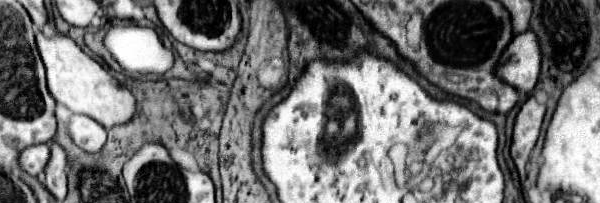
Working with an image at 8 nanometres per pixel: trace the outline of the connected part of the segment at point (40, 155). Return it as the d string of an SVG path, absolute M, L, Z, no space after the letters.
M35 144L35 146L23 148L17 156L19 168L23 172L27 172L29 176L39 176L43 172L47 160L49 160L49 146L47 144Z

